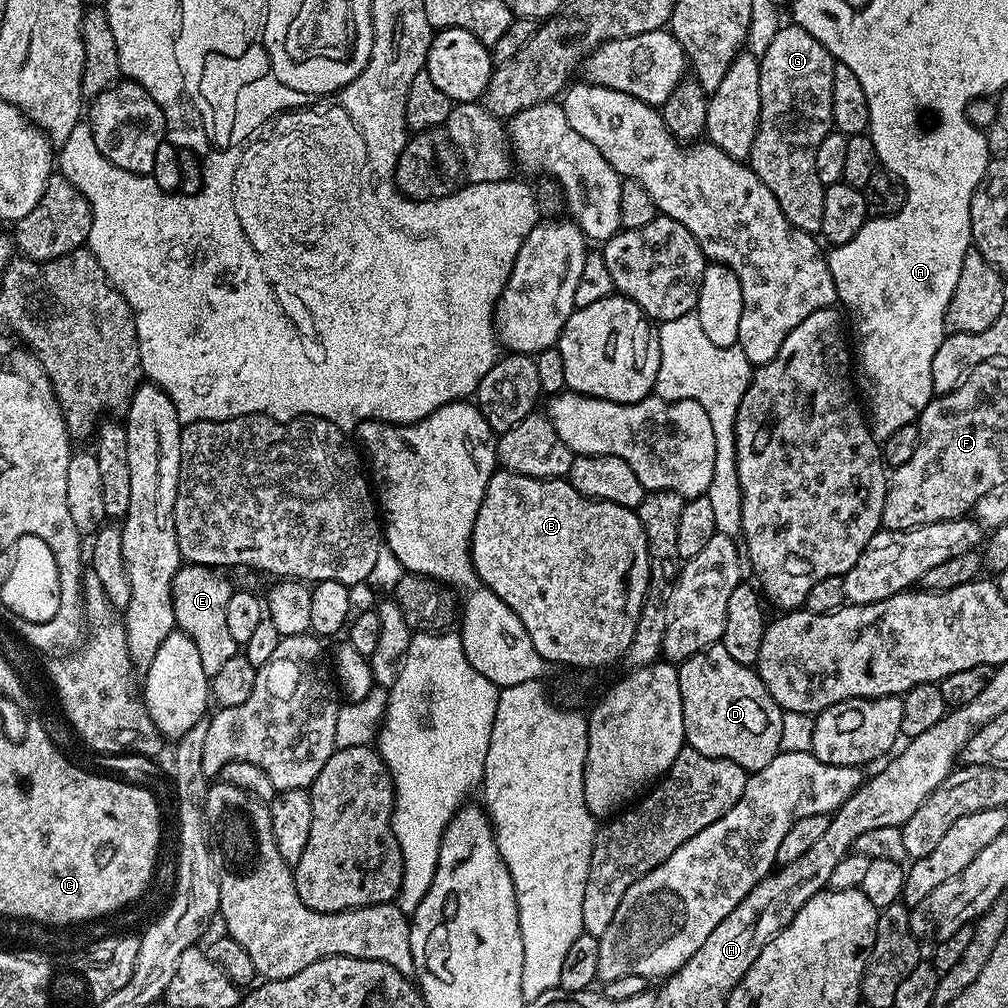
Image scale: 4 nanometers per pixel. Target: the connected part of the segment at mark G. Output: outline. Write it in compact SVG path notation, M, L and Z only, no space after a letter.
M785 23L774 36L760 62L760 117L754 146L747 163L774 194L782 214L798 230L819 234L822 230L822 198L825 184L818 182L814 157L826 134L833 131L832 87L836 61L806 30Z

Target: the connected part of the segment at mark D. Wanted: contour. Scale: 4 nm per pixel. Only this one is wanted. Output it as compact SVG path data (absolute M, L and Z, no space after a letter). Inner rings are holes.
M711 644L706 650L702 650L698 654L694 654L690 659L683 661L679 665L680 669L680 689L682 690L682 718L684 719L684 739L687 747L698 750L698 754L706 754L710 758L726 758L730 762L734 762L738 766L742 766L745 772L751 774L762 770L762 766L770 766L770 762L782 751L780 747L780 739L782 738L782 718L784 712L779 704L774 702L774 698L766 690L766 686L761 682L760 677L749 665L742 662L734 662L734 658L730 658L730 654L726 654L726 650L722 645Z

